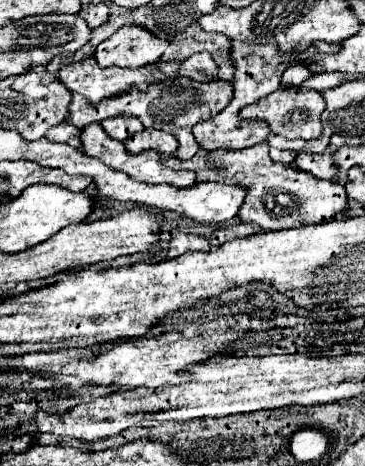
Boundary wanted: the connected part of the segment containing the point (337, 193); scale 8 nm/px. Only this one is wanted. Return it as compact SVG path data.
M262 141L250 149L242 151L206 151L200 149L190 161L180 161L176 157L164 159L170 169L186 169L194 171L196 183L202 181L216 181L226 185L240 185L246 187L248 195L238 211L238 217L244 223L260 225L264 231L278 231L300 227L306 223L320 223L344 217L346 209L346 189L338 182L321 180L306 171L286 171L286 173L270 173L270 155L268 143Z

